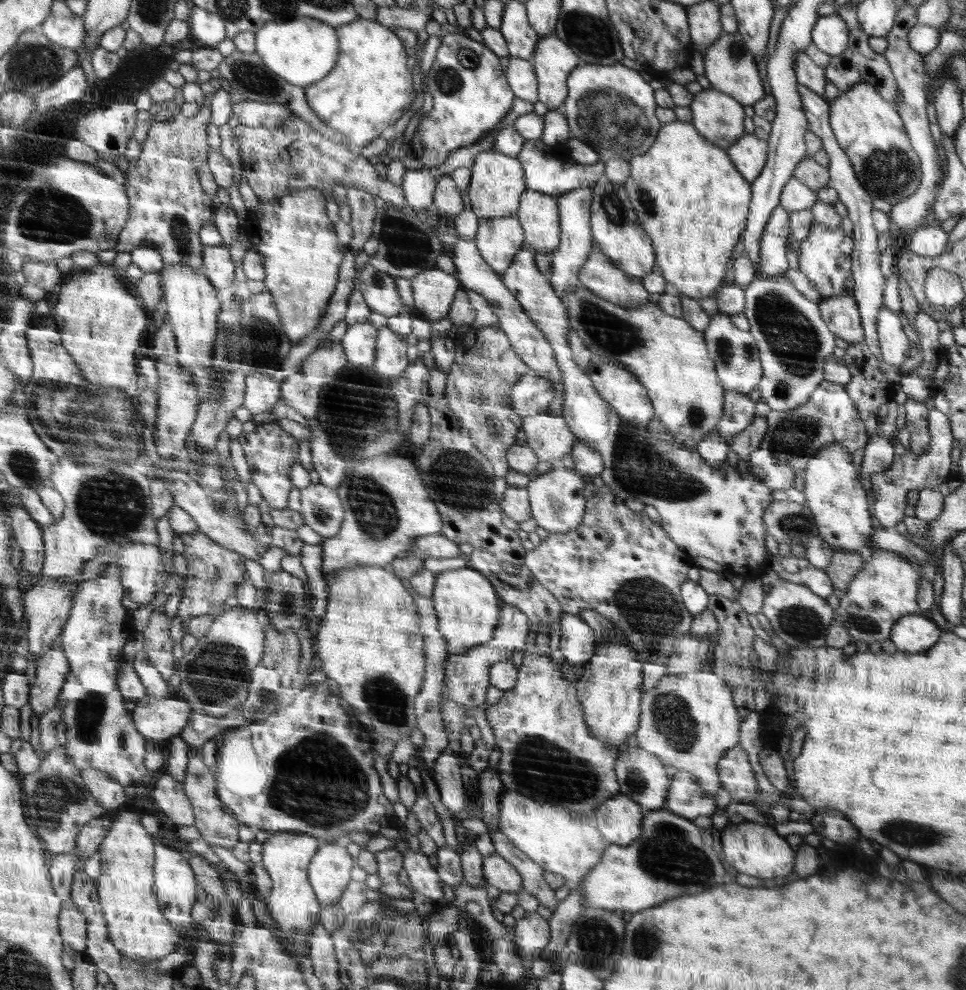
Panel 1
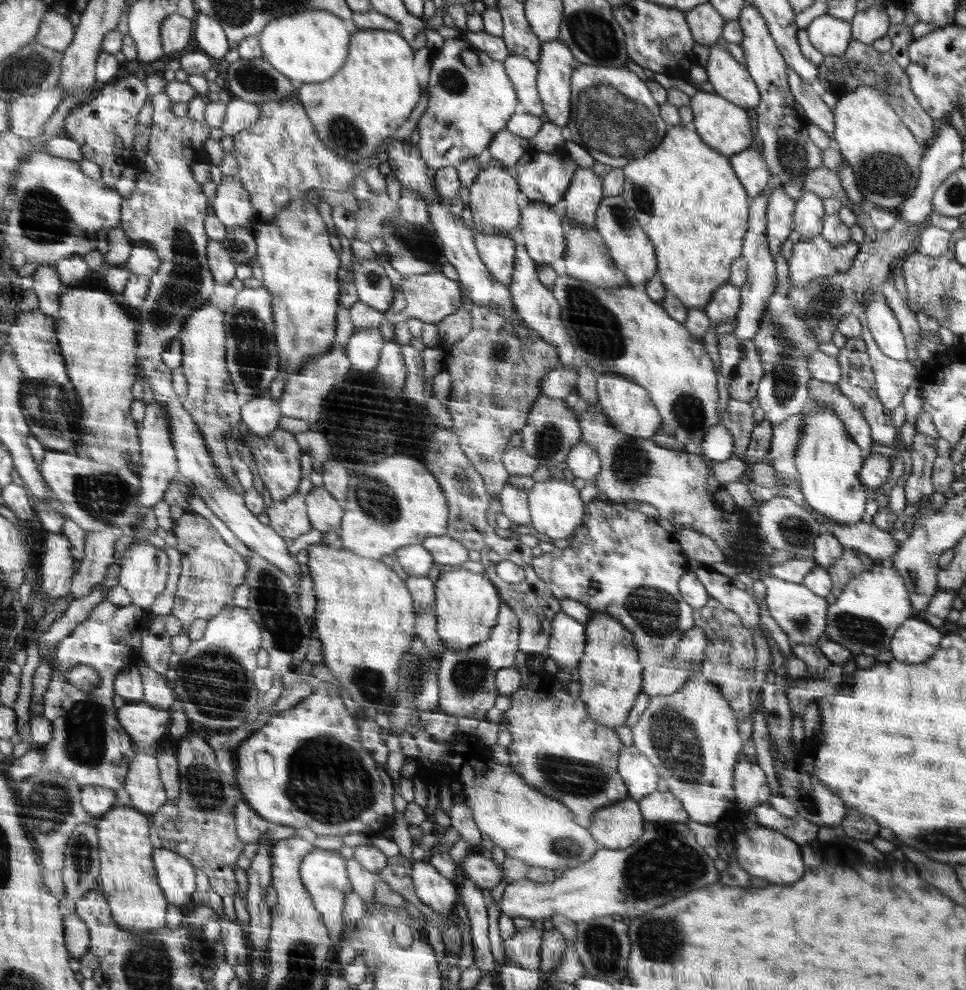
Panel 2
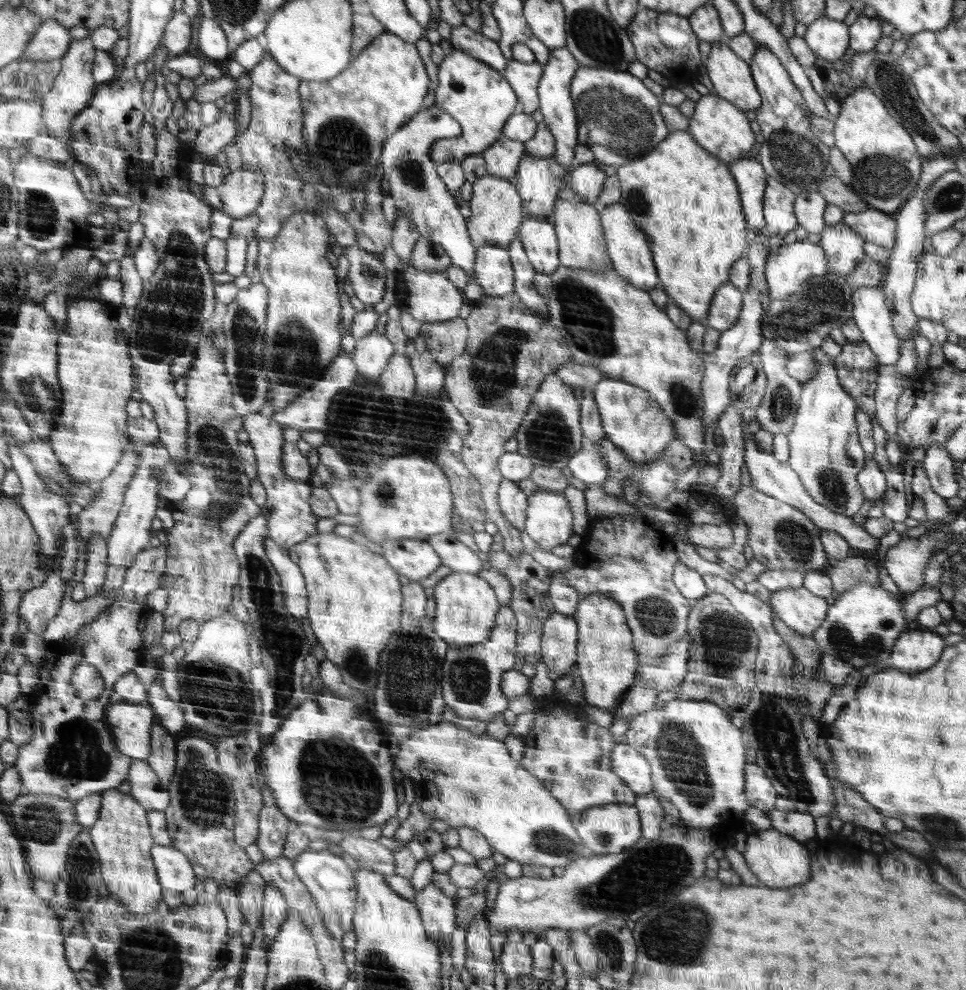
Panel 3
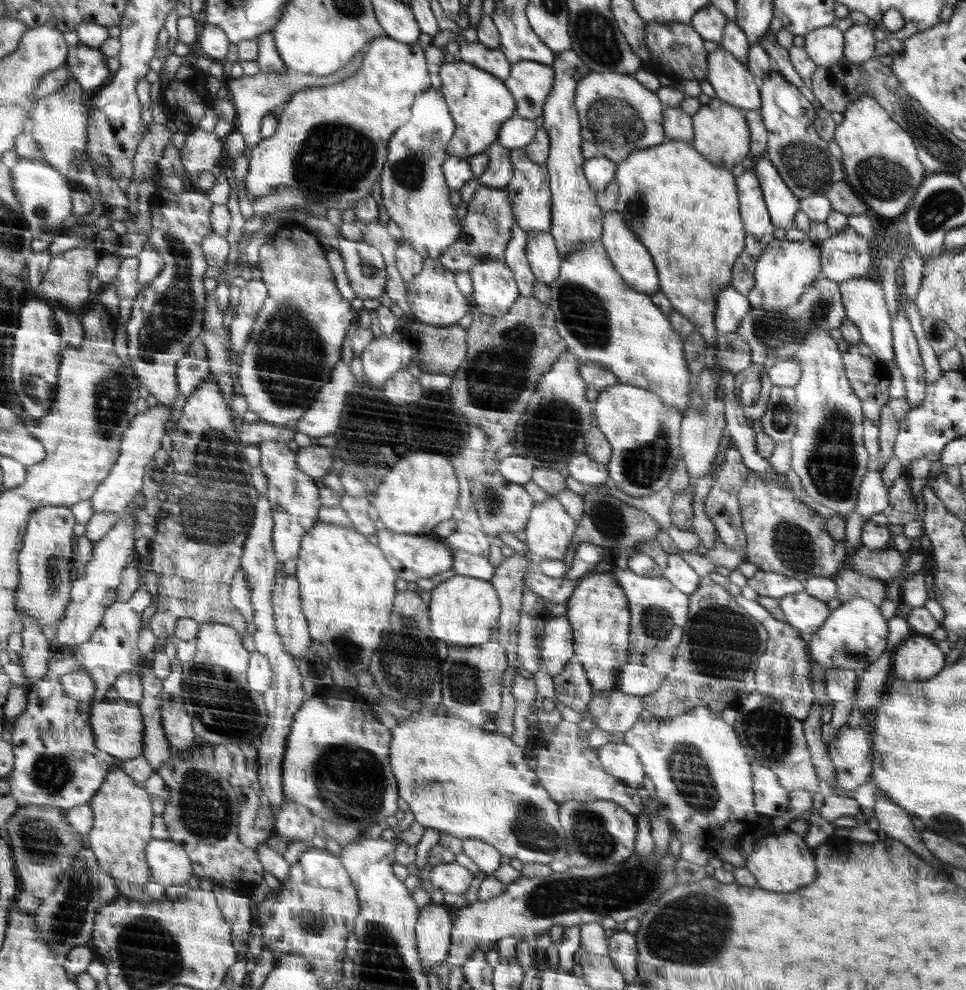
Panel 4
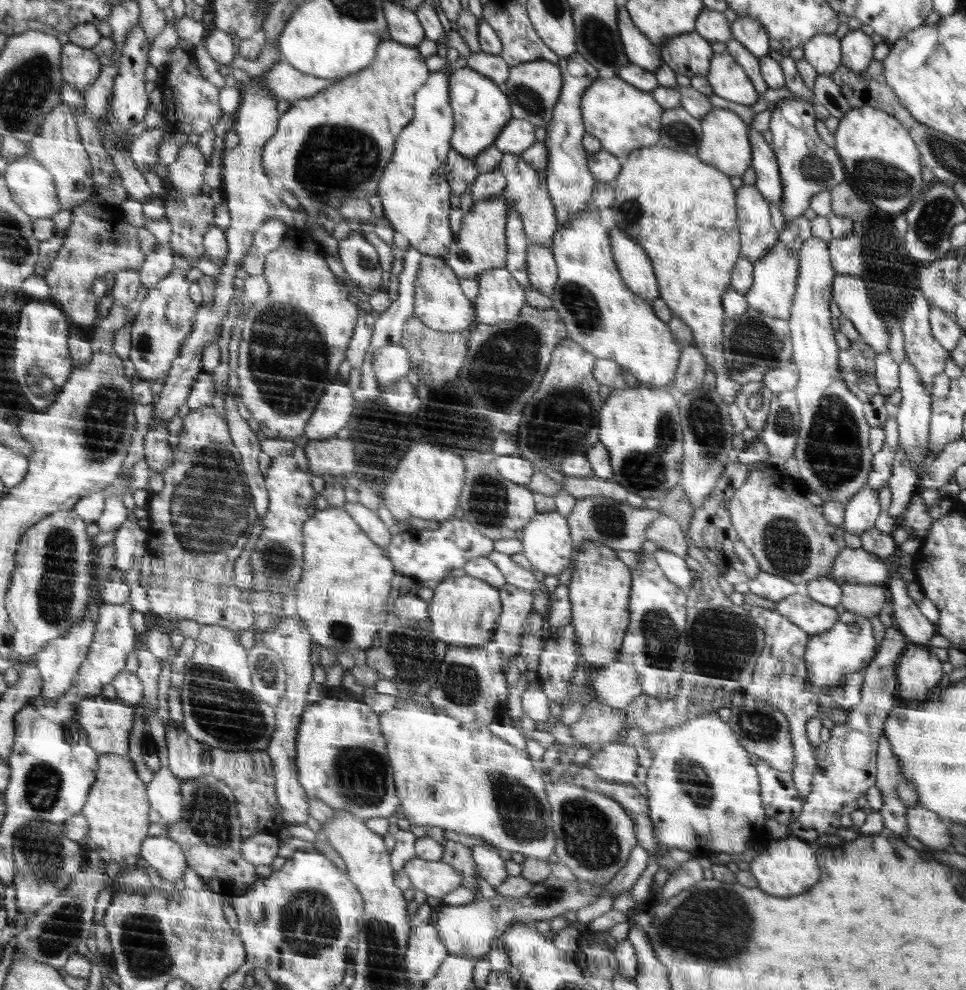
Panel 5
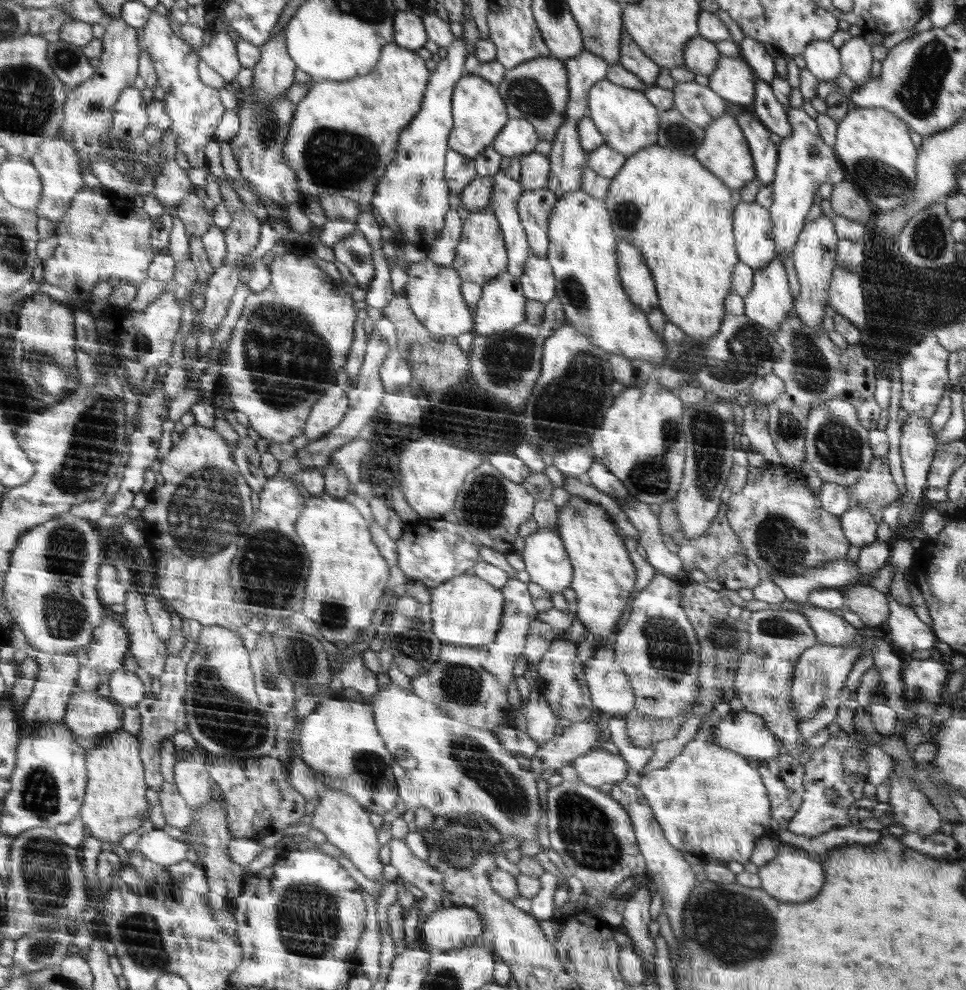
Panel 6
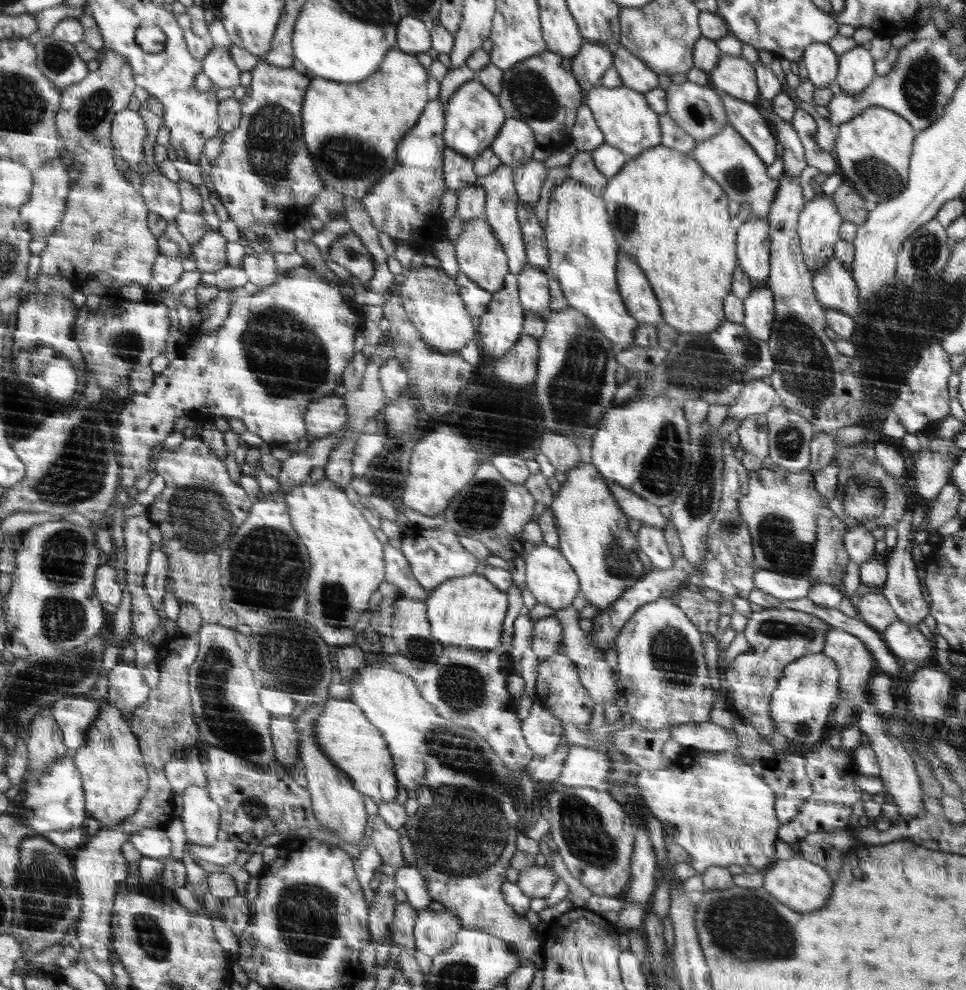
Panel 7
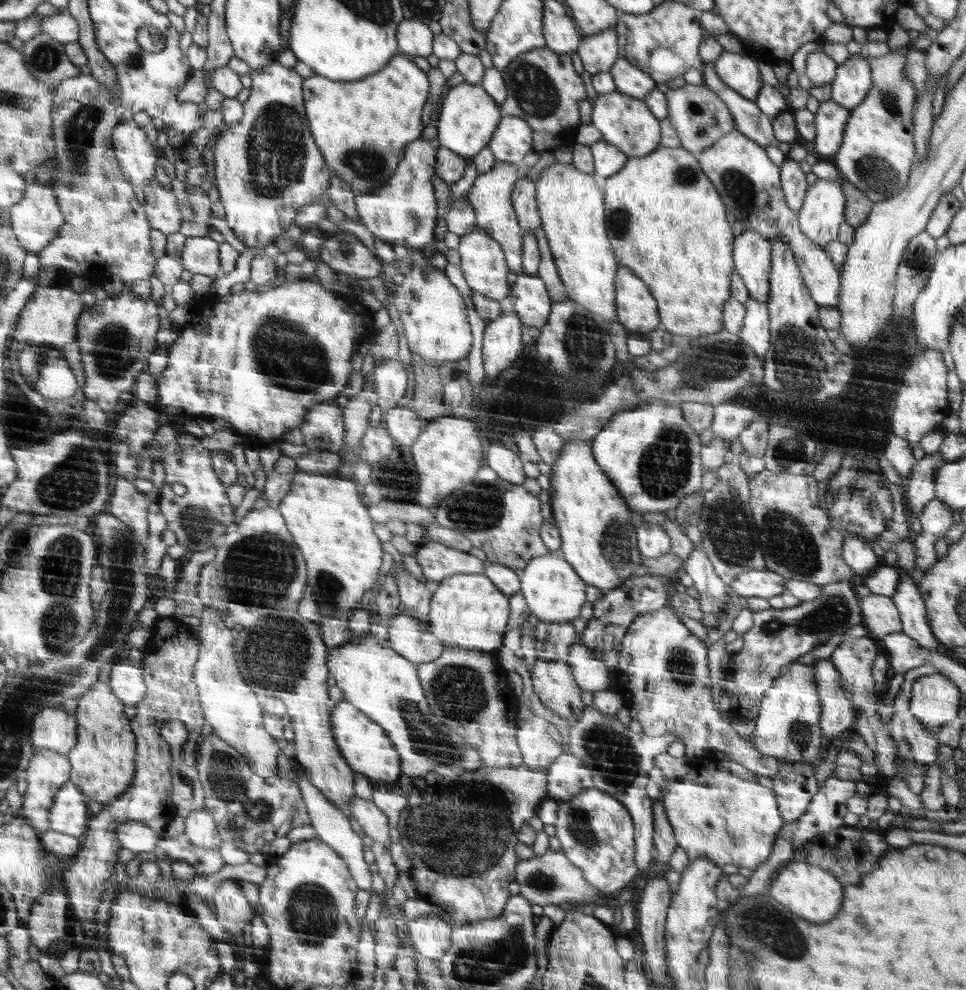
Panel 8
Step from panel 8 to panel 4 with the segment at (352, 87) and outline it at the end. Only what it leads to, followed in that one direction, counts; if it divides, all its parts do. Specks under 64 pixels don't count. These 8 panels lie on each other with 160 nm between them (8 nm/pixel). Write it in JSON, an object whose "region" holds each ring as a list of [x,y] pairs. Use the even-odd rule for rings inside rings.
{"region":[[[388,36],[376,37],[367,46],[365,55],[362,61],[362,68],[352,76],[352,78],[347,78],[341,80],[340,82],[335,82],[334,84],[328,86],[317,86],[310,87],[309,89],[301,90],[300,92],[294,93],[290,98],[288,104],[286,104],[283,111],[280,112],[280,116],[277,119],[277,129],[272,137],[262,139],[256,146],[251,148],[249,169],[248,173],[244,178],[244,186],[246,187],[246,194],[252,198],[260,198],[261,196],[266,196],[268,193],[273,191],[275,187],[292,187],[303,194],[306,203],[314,203],[321,205],[322,207],[338,208],[340,210],[345,210],[352,208],[357,200],[360,200],[366,194],[371,194],[372,184],[380,178],[380,172],[382,172],[382,167],[386,162],[386,157],[388,154],[388,145],[390,137],[398,130],[403,124],[409,121],[410,108],[414,101],[416,100],[416,95],[420,92],[429,90],[430,88],[430,76],[428,76],[428,70],[426,70],[426,60],[424,60],[424,52],[420,46],[416,44],[406,44],[402,41],[394,40]],[[344,126],[356,126],[356,138],[360,138],[360,142],[356,142],[352,138],[352,132],[344,130]]]}

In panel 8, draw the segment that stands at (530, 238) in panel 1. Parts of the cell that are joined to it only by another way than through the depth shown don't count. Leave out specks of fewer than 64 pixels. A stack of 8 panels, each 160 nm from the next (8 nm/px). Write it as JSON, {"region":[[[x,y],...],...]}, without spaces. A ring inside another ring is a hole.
{"region":[[[519,273],[512,286],[510,301],[518,320],[541,329],[549,322],[553,301],[545,281],[536,274]]]}

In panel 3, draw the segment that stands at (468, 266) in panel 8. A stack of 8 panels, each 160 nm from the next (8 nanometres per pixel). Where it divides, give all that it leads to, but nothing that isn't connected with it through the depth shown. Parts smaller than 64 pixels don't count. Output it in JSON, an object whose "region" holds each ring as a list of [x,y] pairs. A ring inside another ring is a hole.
{"region":[[[494,175],[481,176],[473,182],[472,197],[469,201],[471,215],[469,220],[469,235],[473,238],[475,250],[484,245],[498,245],[502,248],[513,242],[516,236],[516,228],[524,220],[522,216],[523,200],[520,200],[521,193],[509,179]],[[419,236],[412,247],[409,264],[416,270],[446,271],[451,260],[440,244]]]}

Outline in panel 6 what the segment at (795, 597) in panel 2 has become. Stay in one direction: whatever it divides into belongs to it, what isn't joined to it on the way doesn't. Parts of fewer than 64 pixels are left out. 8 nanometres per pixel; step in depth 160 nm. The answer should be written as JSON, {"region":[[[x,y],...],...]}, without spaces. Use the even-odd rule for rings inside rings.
{"region":[[[747,601],[743,610],[788,610],[802,613],[816,633],[817,642],[820,644],[848,645],[853,642],[857,628],[848,623],[840,612],[829,611],[814,605],[800,604],[796,601],[787,601],[770,604],[764,601]]]}

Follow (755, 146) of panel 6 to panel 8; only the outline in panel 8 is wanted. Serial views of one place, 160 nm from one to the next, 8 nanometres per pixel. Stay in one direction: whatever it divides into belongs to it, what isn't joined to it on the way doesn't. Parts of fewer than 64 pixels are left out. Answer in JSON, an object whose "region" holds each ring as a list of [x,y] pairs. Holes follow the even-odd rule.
{"region":[[[714,63],[703,64],[701,70],[705,80],[703,84],[726,104],[727,110],[734,119],[735,129],[745,133],[750,140],[757,141],[764,149],[770,146],[774,142],[775,132],[772,132],[770,120],[758,109],[756,101],[751,101],[730,88],[717,75]]]}

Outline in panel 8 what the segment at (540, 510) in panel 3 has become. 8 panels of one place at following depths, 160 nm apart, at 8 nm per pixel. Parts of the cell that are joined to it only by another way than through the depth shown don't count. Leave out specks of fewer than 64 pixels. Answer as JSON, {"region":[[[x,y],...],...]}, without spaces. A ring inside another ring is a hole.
{"region":[[[560,553],[530,559],[518,575],[526,604],[540,621],[572,622],[572,618],[578,616],[580,606],[586,602],[586,581],[578,578],[577,571],[572,570],[572,565]]]}

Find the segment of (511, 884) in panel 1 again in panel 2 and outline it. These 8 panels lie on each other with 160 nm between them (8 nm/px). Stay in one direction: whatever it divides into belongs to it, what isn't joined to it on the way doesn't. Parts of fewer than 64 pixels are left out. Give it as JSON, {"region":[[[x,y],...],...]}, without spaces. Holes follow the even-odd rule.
{"region":[[[480,851],[469,853],[461,867],[465,878],[474,881],[481,889],[492,889],[498,886],[504,878],[504,868],[501,868],[493,859],[486,858]]]}

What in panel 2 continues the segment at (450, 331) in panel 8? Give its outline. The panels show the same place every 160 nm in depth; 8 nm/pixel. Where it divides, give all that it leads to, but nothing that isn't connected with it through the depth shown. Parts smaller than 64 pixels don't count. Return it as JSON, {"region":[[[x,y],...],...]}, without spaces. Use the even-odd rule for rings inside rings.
{"region":[[[436,272],[422,273],[417,275],[407,275],[403,277],[401,291],[406,299],[406,308],[396,314],[398,324],[408,322],[412,318],[422,320],[422,323],[441,323],[443,319],[449,318],[462,308],[462,293],[458,281],[452,280],[446,275]]]}

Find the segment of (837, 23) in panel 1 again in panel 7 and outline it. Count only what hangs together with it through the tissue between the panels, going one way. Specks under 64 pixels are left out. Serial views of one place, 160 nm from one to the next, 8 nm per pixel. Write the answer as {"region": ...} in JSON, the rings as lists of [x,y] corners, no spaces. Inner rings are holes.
{"region":[[[814,43],[805,48],[804,54],[800,58],[806,64],[808,78],[818,89],[830,86],[830,82],[837,78],[836,72],[840,70],[838,66],[838,56],[830,50],[826,43]]]}

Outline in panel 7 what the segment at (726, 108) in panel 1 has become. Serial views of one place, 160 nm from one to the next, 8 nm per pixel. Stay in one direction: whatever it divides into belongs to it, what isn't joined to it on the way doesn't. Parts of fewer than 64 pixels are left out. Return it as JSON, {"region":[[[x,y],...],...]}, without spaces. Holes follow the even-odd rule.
{"region":[[[727,124],[718,134],[698,142],[692,149],[692,154],[694,160],[713,177],[730,200],[740,205],[748,204],[751,216],[768,220],[769,208],[780,190],[780,180],[768,177],[765,161],[757,155],[757,151],[737,129]]]}

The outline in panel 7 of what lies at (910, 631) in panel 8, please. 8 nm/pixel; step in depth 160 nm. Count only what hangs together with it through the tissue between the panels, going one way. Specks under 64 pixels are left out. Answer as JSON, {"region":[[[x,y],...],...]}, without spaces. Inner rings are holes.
{"region":[[[906,509],[906,512],[894,526],[897,531],[897,541],[886,564],[887,579],[882,594],[892,605],[898,619],[906,621],[912,627],[918,627],[923,618],[929,614],[929,603],[922,583],[918,579],[918,564],[912,559],[912,543],[915,533],[912,530],[912,514],[913,510]]]}

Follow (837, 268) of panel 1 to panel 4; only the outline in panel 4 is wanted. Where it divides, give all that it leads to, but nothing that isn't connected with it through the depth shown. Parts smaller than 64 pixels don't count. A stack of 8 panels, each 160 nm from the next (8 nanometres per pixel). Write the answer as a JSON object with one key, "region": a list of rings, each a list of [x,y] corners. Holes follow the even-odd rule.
{"region":[[[774,239],[755,260],[755,283],[747,294],[754,309],[767,311],[793,307],[804,294],[806,285],[814,281],[821,272],[821,249],[810,239],[802,242]]]}

